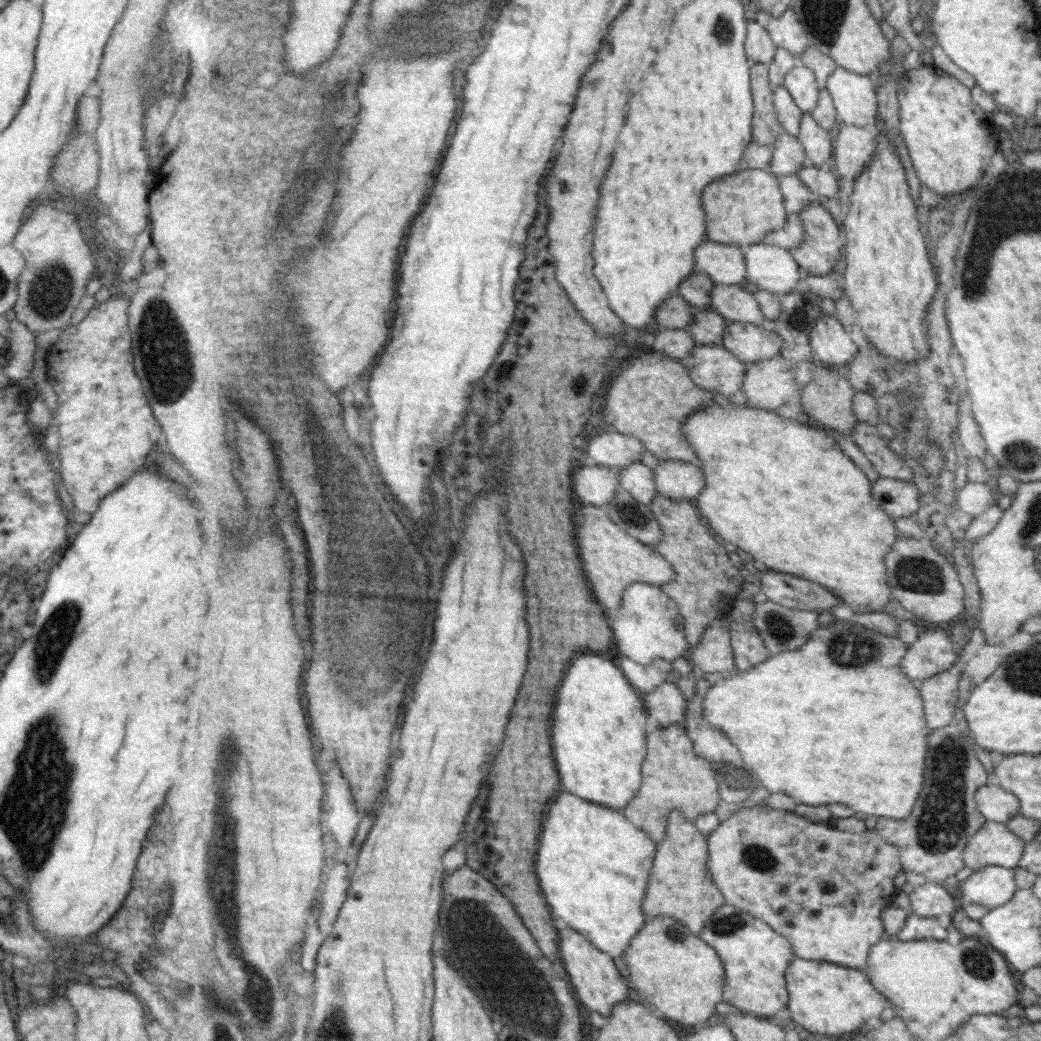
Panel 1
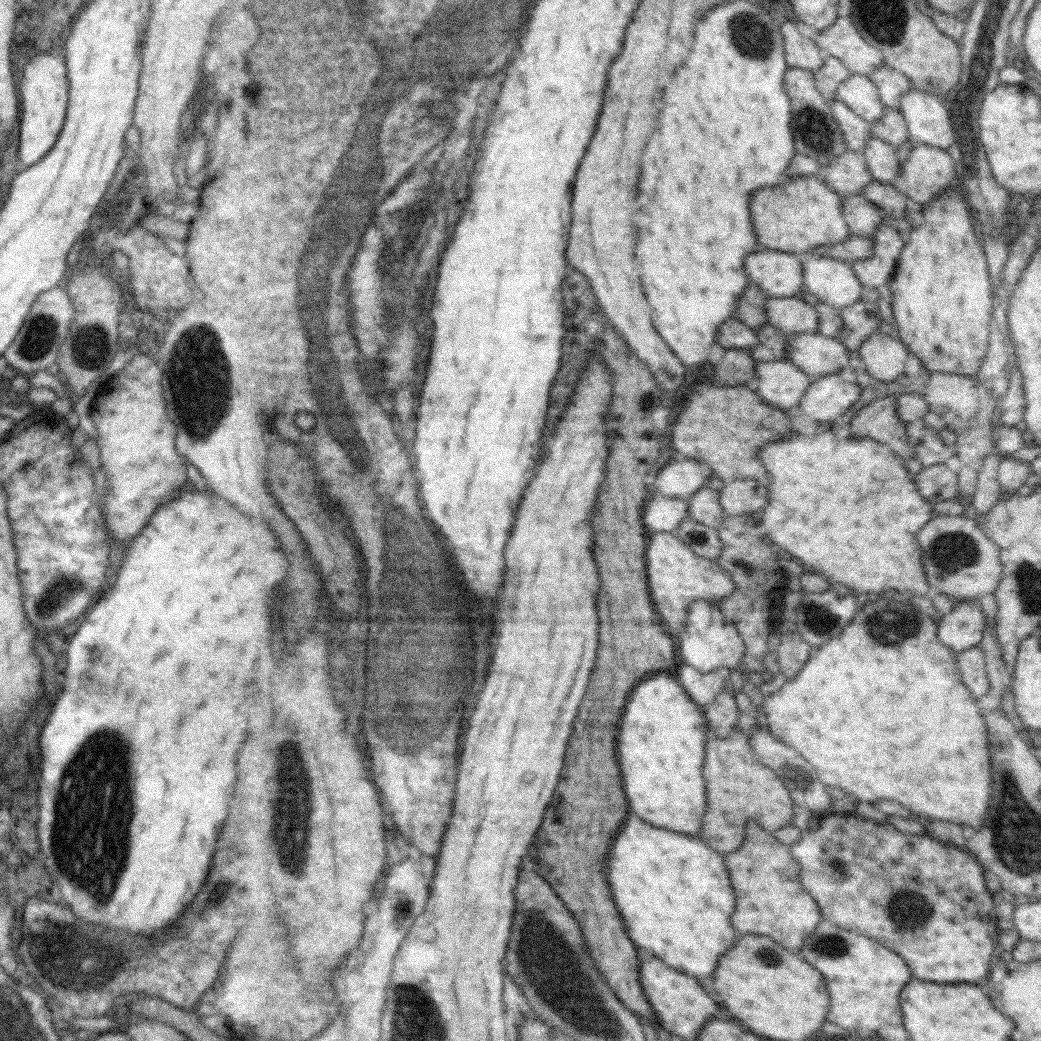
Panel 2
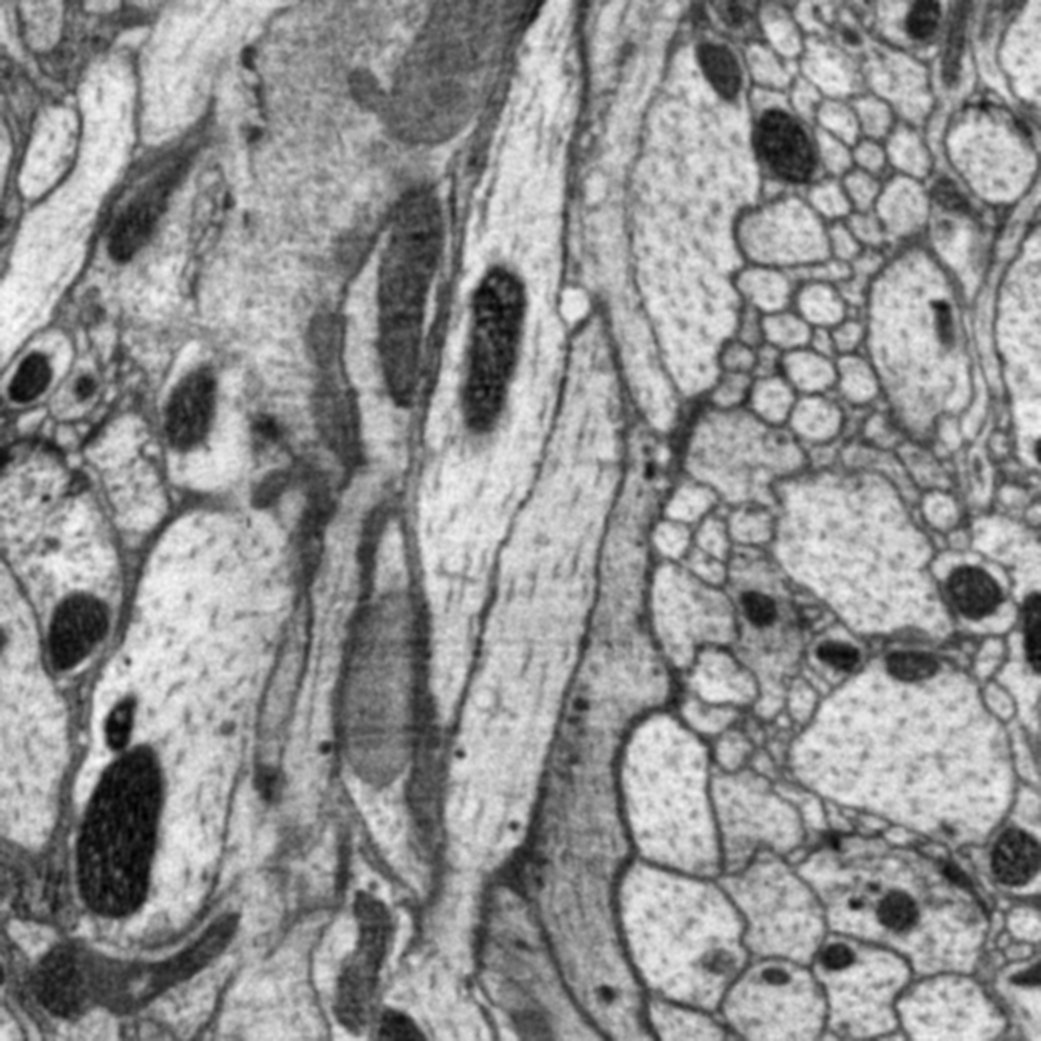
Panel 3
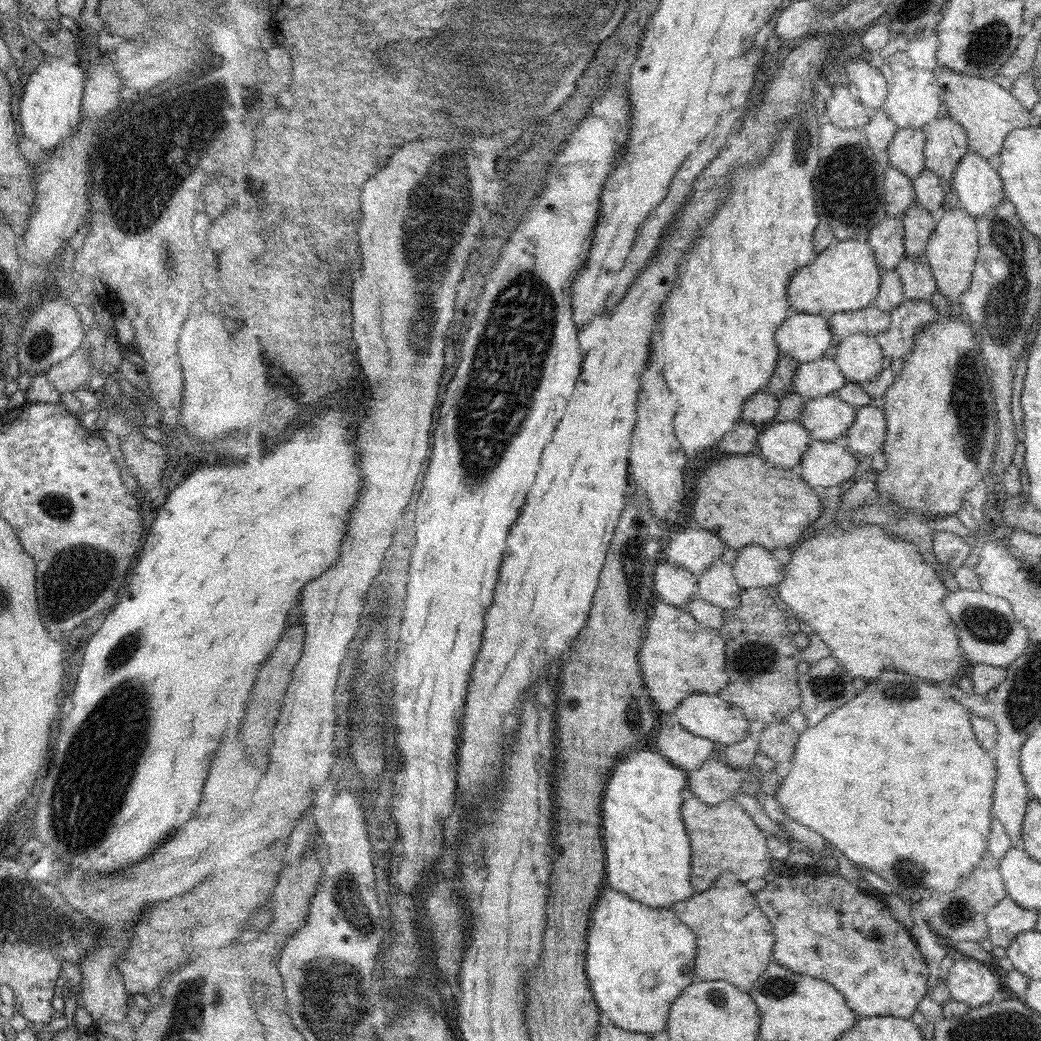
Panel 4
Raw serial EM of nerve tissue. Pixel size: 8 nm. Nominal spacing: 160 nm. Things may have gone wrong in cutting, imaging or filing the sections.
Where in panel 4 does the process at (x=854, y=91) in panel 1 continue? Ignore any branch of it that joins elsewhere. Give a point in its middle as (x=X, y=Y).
(x=979, y=188)

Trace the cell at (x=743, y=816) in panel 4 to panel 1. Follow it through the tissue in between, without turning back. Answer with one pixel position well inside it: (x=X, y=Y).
(x=675, y=780)

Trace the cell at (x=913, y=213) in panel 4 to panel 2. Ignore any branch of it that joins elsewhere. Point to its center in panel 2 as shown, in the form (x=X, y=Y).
(x=882, y=158)

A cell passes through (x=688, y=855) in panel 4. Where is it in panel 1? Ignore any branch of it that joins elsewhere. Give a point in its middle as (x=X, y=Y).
(x=601, y=731)

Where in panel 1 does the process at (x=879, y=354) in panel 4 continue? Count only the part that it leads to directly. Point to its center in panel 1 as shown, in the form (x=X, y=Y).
(x=771, y=268)

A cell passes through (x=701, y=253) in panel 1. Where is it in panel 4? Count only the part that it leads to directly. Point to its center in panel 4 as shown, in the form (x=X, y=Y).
(x=806, y=336)

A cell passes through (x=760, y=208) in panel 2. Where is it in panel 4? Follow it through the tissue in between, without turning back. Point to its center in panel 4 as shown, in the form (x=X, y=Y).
(x=846, y=276)

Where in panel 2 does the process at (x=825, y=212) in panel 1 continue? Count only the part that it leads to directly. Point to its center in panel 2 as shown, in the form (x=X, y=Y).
(x=872, y=273)

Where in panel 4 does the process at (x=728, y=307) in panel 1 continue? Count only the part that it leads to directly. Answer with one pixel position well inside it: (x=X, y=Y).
(x=822, y=379)

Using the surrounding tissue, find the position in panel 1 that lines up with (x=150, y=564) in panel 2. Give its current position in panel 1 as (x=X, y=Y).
(x=120, y=521)

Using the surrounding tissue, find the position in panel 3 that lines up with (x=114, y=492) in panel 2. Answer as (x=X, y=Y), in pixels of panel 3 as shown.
(x=106, y=532)

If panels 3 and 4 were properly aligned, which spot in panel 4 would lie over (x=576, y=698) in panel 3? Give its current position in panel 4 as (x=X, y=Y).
(x=556, y=712)

